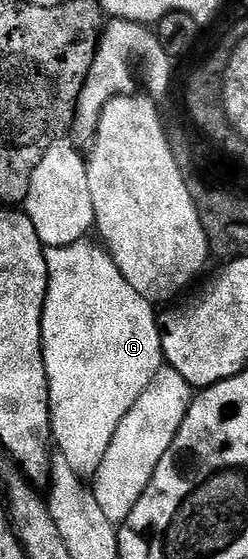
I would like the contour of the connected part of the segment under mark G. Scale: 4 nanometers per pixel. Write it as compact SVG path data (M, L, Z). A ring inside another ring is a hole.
M90 238L79 239L73 245L65 245L47 251L49 285L43 310L43 356L49 381L49 397L51 398L53 443L58 454L63 455L65 461L69 461L73 473L77 473L81 477L93 477L97 473L97 469L101 469L101 461L105 458L105 452L109 450L109 441L113 441L113 433L117 433L117 425L121 425L121 417L125 417L125 413L129 413L129 409L133 409L137 397L141 397L141 393L145 393L145 389L153 381L155 374L164 370L165 367L156 308L151 300L141 297L141 293L137 293L137 289L133 289L133 285L129 285L129 281L125 281L125 277L117 269L115 262L111 260L110 254L98 242L95 242L96 244L91 242Z

